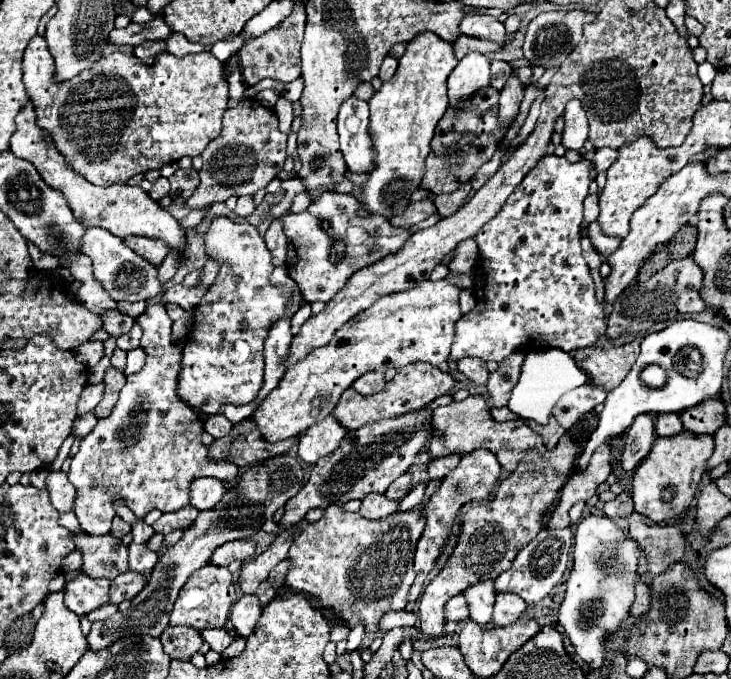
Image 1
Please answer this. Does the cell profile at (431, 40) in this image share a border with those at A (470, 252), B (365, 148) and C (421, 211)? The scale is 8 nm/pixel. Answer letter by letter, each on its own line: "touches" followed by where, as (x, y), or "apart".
A: apart
B: touches (370, 138)
C: touches (401, 213)

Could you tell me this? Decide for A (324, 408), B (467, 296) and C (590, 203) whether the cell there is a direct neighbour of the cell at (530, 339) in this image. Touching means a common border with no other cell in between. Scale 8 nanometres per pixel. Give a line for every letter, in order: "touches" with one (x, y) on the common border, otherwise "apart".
A: touches (455, 335)
B: touches (475, 303)
C: touches (582, 207)

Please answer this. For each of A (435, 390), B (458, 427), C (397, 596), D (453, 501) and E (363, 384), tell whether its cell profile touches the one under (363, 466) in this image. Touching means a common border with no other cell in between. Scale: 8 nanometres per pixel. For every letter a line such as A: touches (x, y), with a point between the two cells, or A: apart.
A: touches (399, 416)
B: touches (430, 422)
C: touches (333, 504)
D: apart
E: apart

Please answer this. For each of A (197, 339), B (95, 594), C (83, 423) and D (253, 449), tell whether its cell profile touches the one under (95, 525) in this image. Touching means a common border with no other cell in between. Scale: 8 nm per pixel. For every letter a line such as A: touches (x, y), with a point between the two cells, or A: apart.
A: touches (177, 385)
B: apart
C: touches (91, 429)
D: touches (220, 461)

